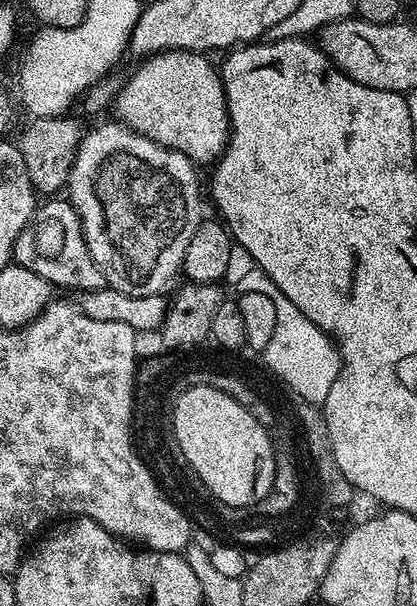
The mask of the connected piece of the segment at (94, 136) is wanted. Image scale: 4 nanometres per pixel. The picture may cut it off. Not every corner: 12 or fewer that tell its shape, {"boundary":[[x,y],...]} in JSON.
{"boundary":[[119,121],[66,195],[105,284],[161,294],[200,228],[198,167]]}

